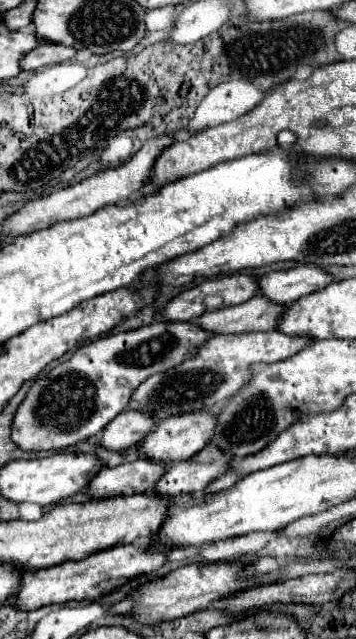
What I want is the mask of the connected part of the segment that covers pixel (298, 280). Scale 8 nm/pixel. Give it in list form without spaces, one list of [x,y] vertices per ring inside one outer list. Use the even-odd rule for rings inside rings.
[[[297,266],[291,270],[269,272],[259,278],[259,294],[277,304],[293,304],[297,298],[313,294],[333,282],[333,276],[319,266]]]

